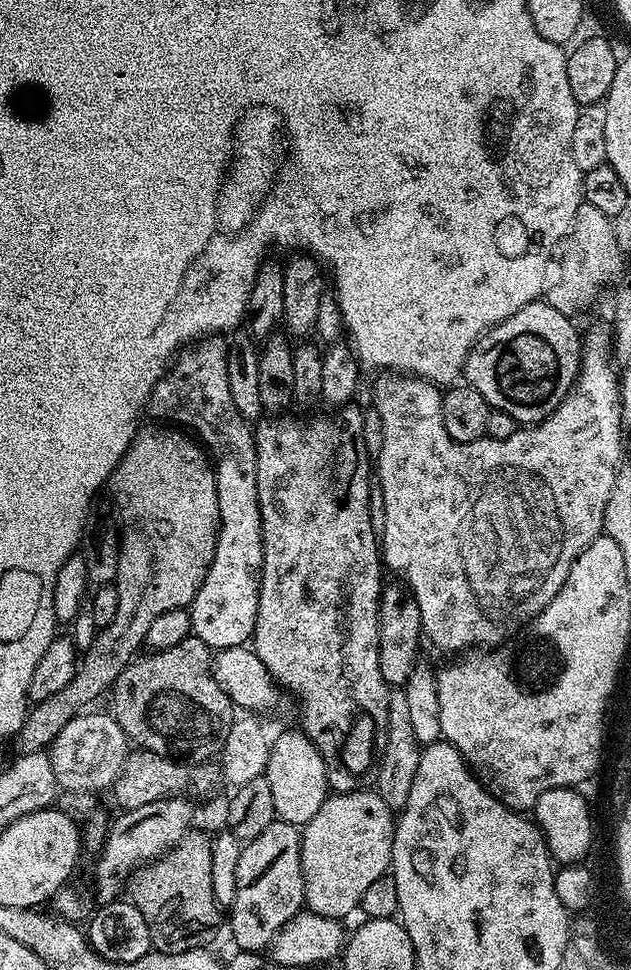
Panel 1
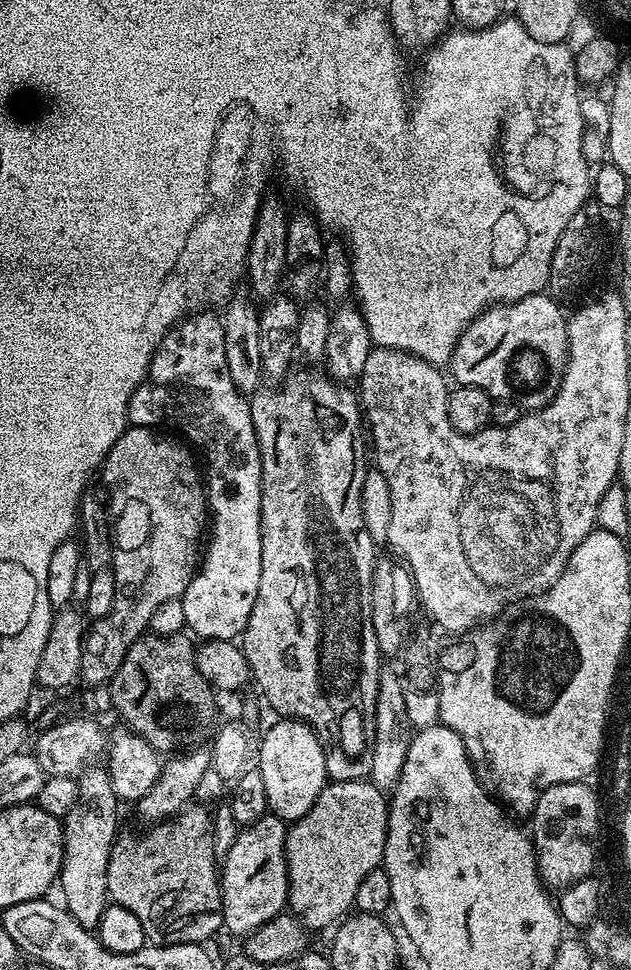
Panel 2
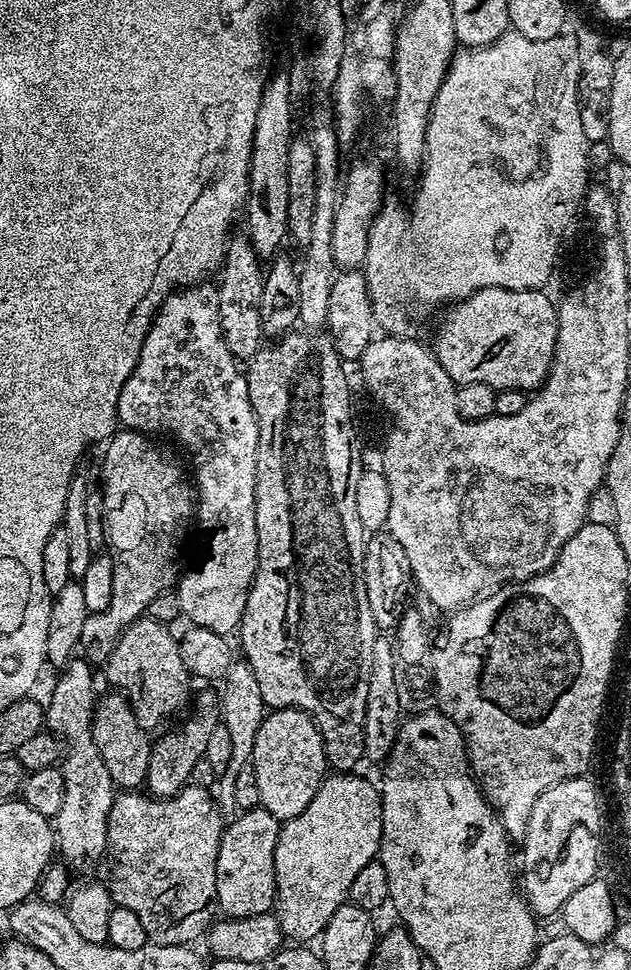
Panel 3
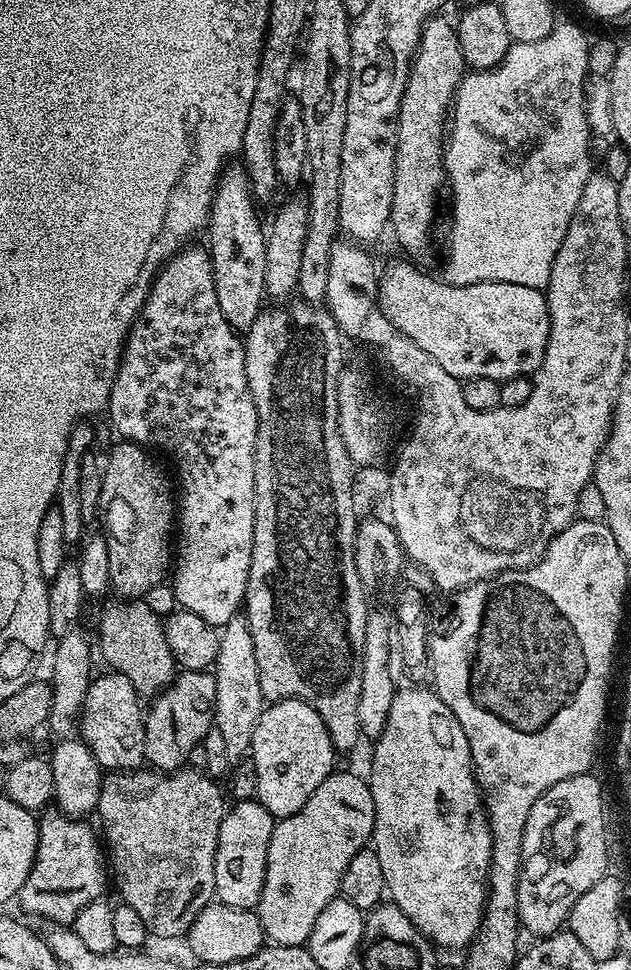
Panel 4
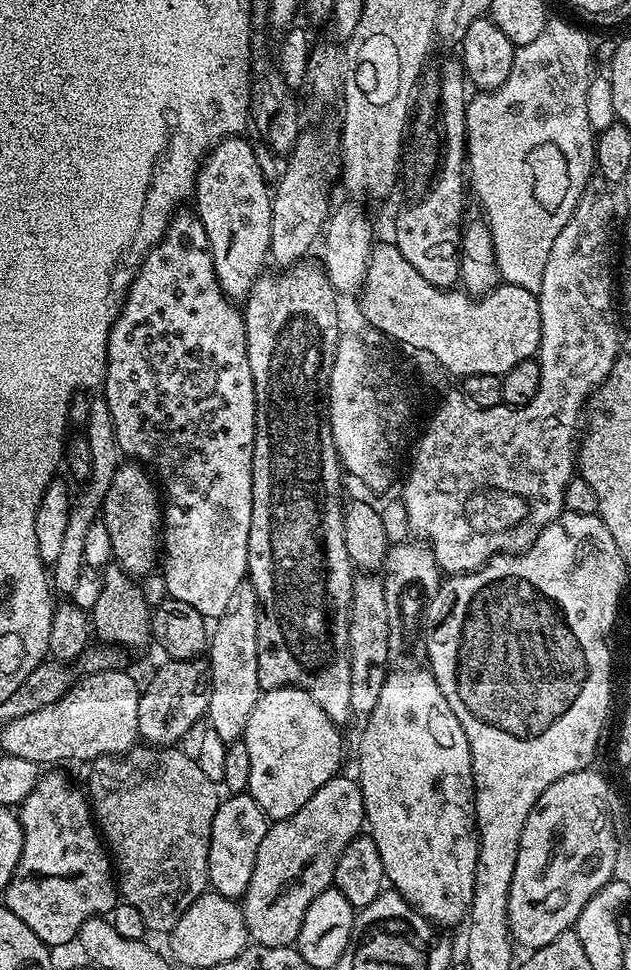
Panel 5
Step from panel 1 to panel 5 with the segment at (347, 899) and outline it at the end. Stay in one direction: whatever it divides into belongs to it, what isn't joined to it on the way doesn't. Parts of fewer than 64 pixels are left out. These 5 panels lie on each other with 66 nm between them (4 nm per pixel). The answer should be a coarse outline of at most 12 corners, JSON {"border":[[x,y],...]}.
{"border":[[345,774],[277,820],[240,905],[253,941],[290,948],[366,824]]}

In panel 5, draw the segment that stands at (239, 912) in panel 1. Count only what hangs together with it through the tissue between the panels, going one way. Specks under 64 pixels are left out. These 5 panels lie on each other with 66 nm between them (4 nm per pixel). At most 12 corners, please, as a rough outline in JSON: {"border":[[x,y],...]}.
{"border":[[247,792],[221,799],[211,891],[243,897],[268,817]]}

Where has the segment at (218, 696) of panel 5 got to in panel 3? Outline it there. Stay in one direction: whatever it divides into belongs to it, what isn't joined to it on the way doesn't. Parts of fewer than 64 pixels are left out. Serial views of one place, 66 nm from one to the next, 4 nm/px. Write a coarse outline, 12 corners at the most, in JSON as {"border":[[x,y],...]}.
{"border":[[247,661],[229,668],[220,692],[230,762],[214,787],[220,817],[238,814],[234,777],[251,763],[266,715]]}

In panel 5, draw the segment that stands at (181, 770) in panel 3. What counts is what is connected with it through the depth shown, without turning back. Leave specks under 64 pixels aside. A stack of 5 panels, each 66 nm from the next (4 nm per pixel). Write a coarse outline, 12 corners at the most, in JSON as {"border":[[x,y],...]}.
{"border":[[204,658],[168,660],[143,685],[140,740],[176,746],[208,714]]}

